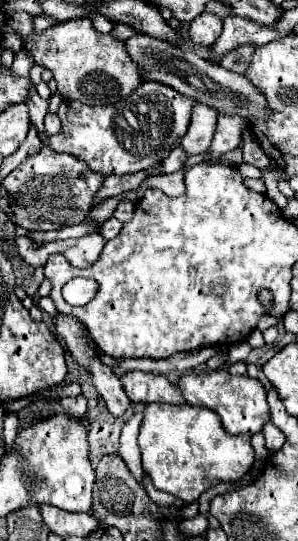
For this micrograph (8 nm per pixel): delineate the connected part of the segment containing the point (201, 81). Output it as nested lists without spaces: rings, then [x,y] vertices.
[[[145,34],[127,38],[125,48],[127,48],[129,58],[133,62],[137,62],[137,68],[139,68],[143,80],[155,80],[161,84],[169,84],[183,96],[191,96],[197,102],[203,102],[223,114],[239,114],[245,120],[251,116],[255,116],[255,118],[269,116],[265,96],[261,96],[261,92],[257,92],[257,88],[253,88],[253,84],[249,84],[249,80],[245,80],[245,76],[229,72],[223,66],[211,64],[209,60],[199,58],[195,52],[171,46],[165,40],[157,40],[157,38],[145,36]]]

